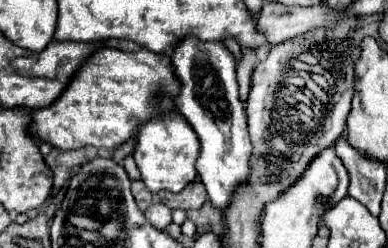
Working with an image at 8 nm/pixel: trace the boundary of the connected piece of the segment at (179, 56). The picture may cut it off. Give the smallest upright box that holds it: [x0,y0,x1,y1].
[171,36,253,212]

